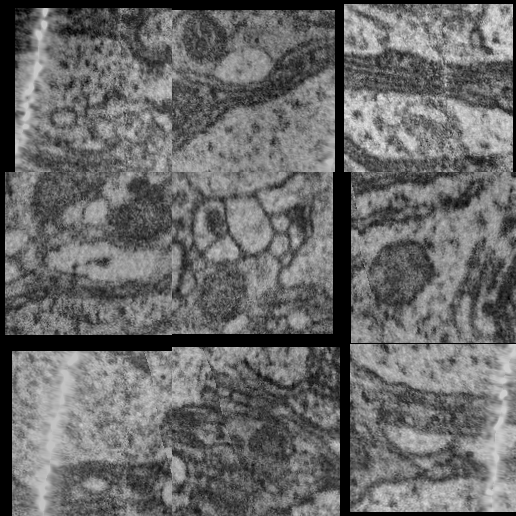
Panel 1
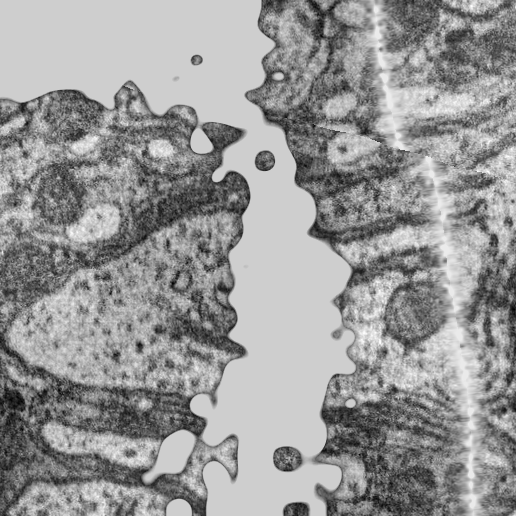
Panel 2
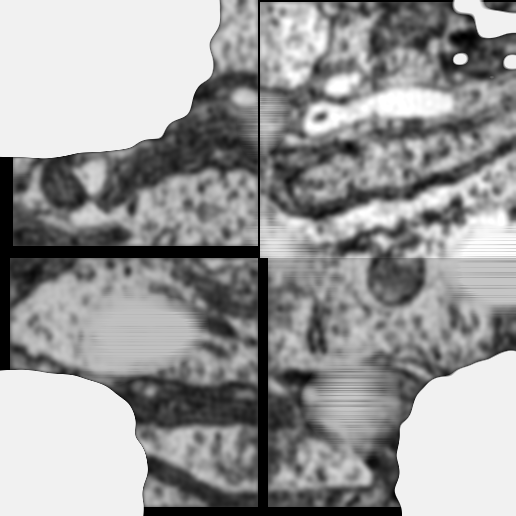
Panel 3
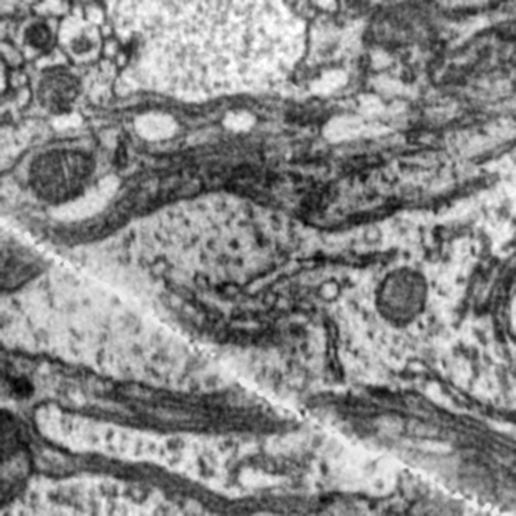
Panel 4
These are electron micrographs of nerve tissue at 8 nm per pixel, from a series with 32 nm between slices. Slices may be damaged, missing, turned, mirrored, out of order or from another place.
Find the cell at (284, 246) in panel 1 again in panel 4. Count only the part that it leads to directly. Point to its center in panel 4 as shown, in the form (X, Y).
(111, 48)

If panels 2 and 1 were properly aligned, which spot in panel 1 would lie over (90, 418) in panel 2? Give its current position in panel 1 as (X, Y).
(434, 419)

